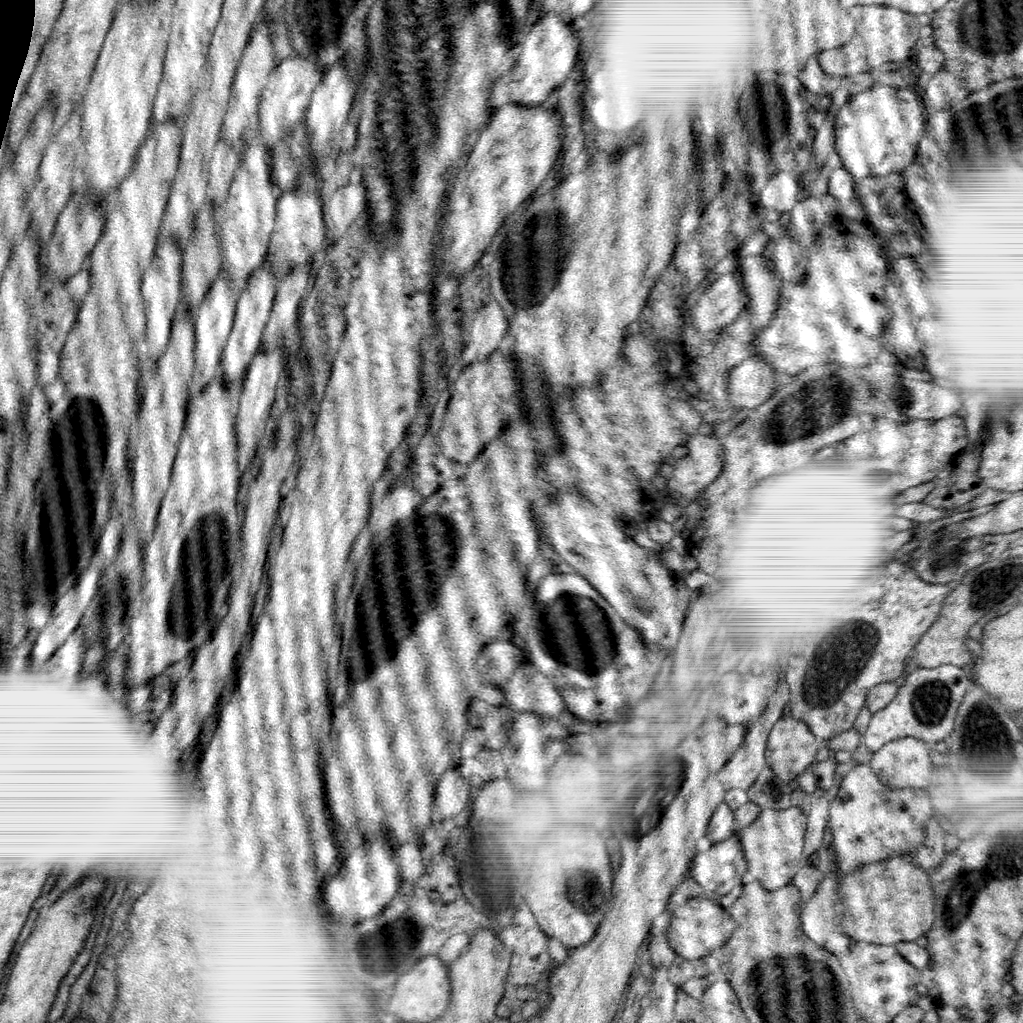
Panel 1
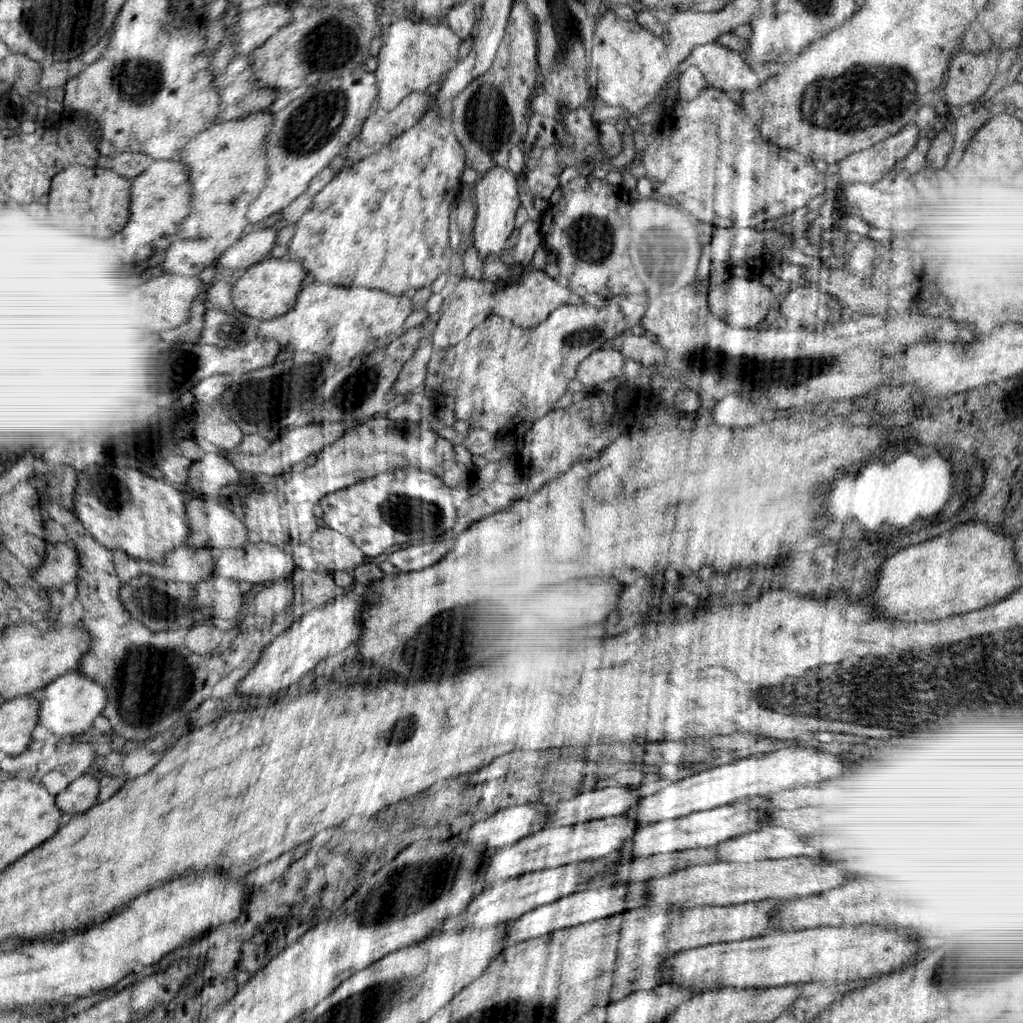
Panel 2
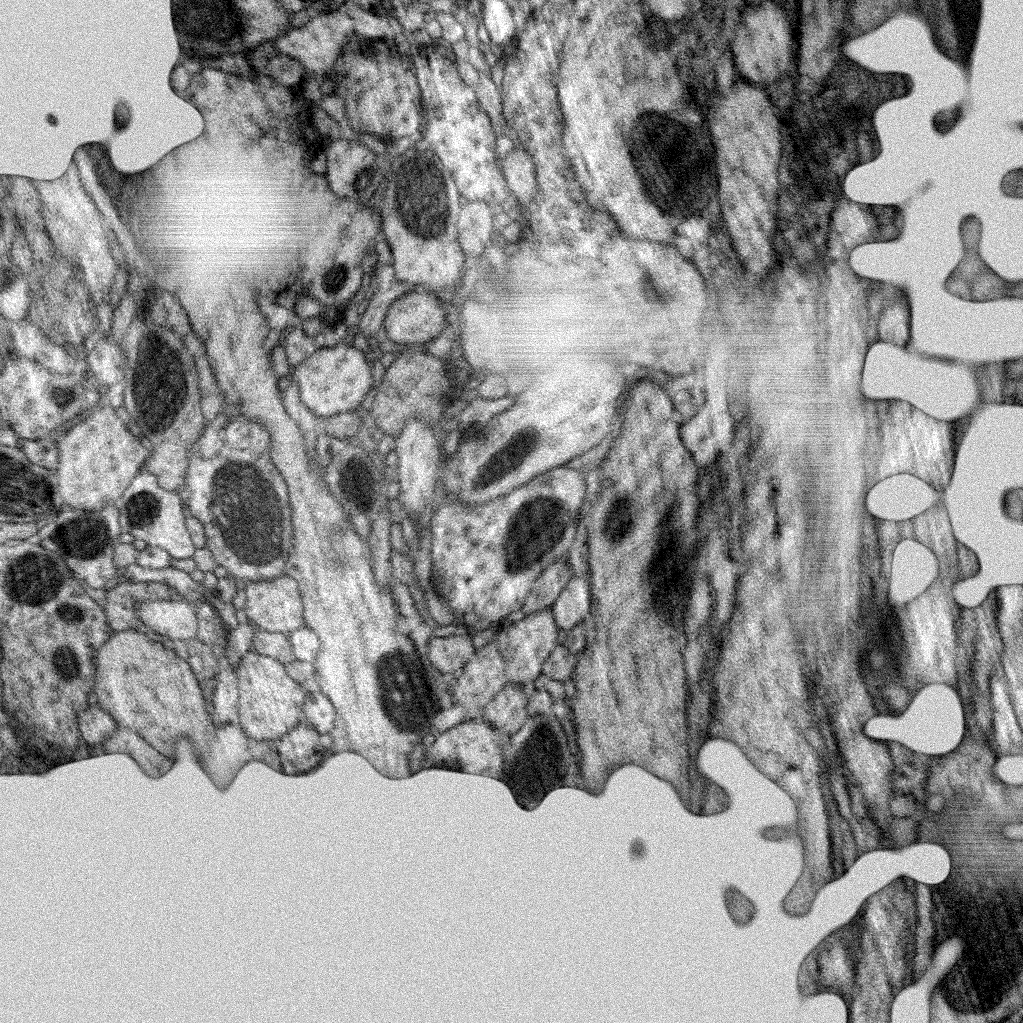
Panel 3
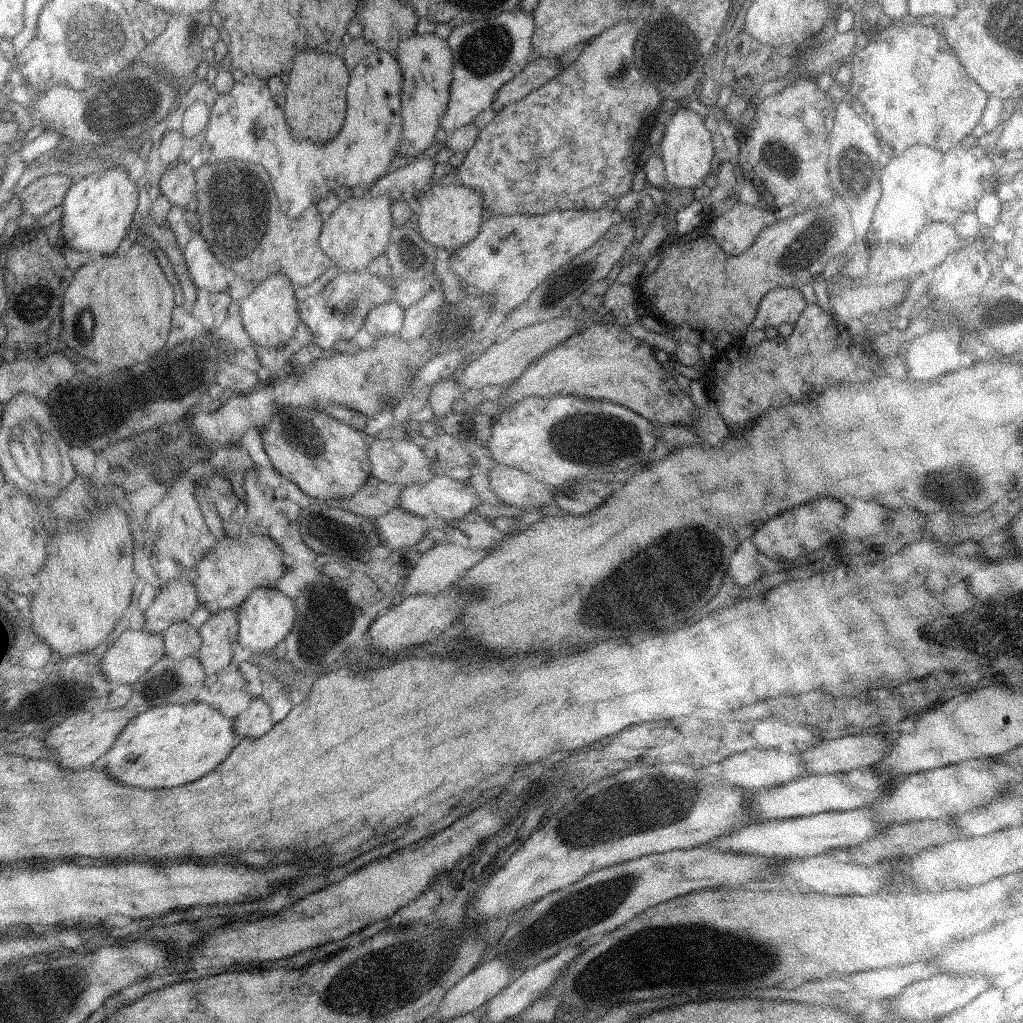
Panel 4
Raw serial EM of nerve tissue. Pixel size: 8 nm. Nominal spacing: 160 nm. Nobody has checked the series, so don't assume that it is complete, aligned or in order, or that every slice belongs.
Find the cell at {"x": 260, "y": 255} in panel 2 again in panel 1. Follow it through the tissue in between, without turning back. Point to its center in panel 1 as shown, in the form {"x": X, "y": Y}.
{"x": 816, "y": 819}

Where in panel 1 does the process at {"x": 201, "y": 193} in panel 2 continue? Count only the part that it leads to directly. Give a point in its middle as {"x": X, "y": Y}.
{"x": 909, "y": 761}

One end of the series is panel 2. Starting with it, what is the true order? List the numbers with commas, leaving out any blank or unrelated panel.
2, 4, 1, 3

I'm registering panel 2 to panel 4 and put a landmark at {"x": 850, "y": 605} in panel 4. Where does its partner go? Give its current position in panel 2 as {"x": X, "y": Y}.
{"x": 655, "y": 673}

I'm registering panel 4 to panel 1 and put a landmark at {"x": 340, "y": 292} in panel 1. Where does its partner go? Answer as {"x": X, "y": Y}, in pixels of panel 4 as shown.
{"x": 930, "y": 674}

